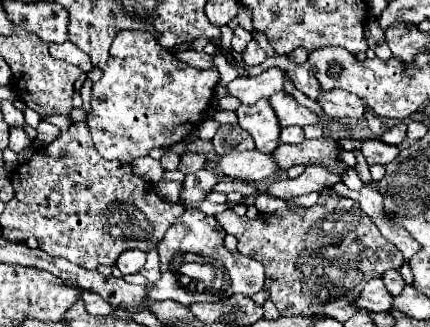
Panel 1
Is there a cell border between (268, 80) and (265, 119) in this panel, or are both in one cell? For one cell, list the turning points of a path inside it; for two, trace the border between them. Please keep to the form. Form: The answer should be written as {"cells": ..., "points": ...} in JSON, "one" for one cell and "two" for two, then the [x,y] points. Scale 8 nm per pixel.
{"cells":"two","points":[[242,104],[254,105],[262,99],[269,100]]}

